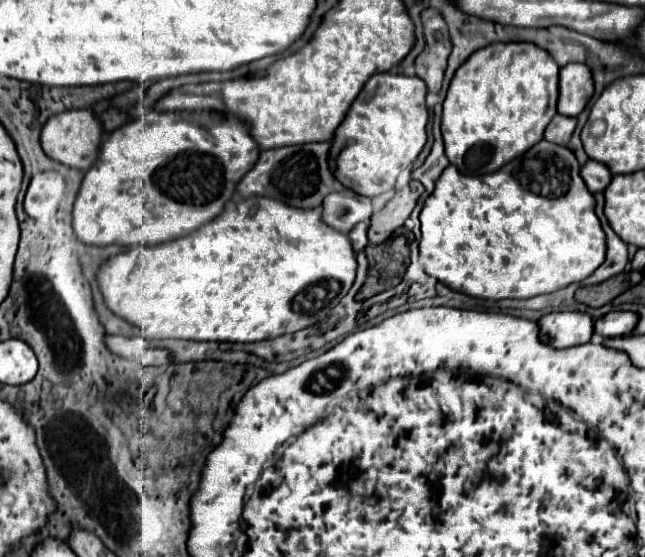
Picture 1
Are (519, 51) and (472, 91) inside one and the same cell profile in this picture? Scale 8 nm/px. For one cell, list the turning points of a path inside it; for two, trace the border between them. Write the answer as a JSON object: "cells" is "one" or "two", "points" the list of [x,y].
{"cells":"one","points":[[507,52],[484,80],[475,96],[470,93]]}

